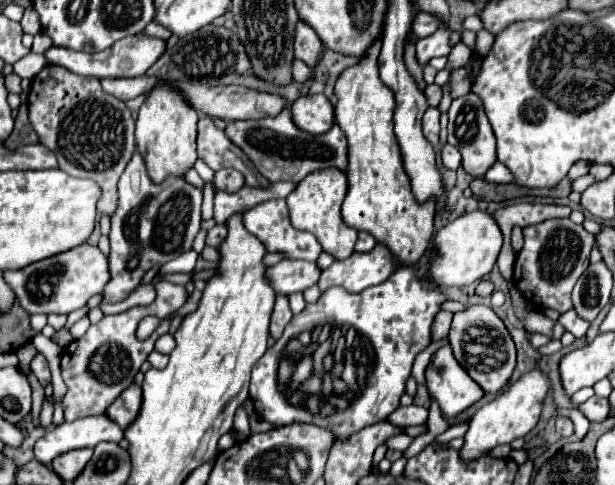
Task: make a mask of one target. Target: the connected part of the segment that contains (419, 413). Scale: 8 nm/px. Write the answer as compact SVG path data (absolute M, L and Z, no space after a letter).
M409 405L409 407L399 407L397 411L393 411L393 415L389 415L389 423L397 425L397 427L407 427L407 425L425 425L427 423L427 409L425 407L417 407L417 405Z

